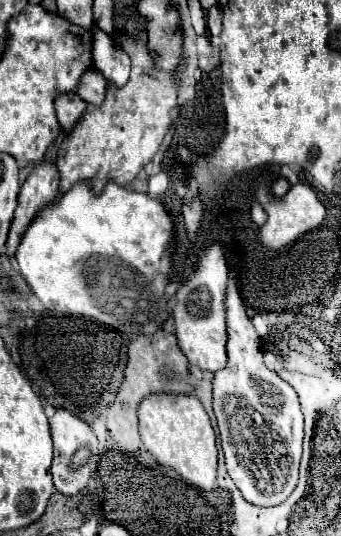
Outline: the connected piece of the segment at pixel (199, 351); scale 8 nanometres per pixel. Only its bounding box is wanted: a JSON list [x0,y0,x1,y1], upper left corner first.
[173,244,227,372]

